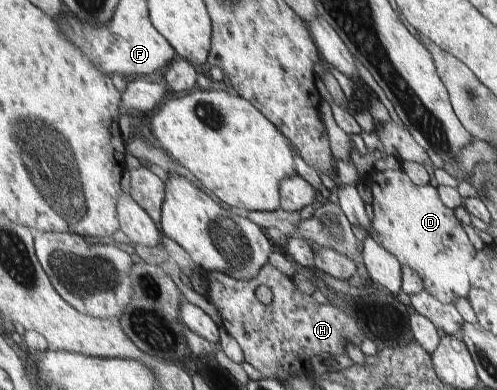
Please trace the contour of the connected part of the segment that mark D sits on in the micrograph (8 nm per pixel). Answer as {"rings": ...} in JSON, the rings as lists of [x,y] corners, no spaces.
{"rings":[[[353,146],[351,149],[349,164],[341,162],[341,176],[343,182],[355,182],[355,184],[365,184],[369,186],[372,193],[372,228],[376,235],[375,240],[386,248],[395,258],[399,260],[402,268],[409,266],[412,268],[424,282],[424,288],[431,294],[436,296],[439,302],[443,304],[455,304],[455,300],[459,298],[469,298],[471,292],[471,264],[476,258],[478,250],[471,244],[463,224],[459,222],[459,218],[455,216],[455,210],[447,208],[441,198],[437,187],[427,185],[413,184],[413,180],[409,178],[409,172],[404,172],[403,169],[378,171],[372,164],[372,159],[367,154],[361,155],[357,149],[359,146]]]}

